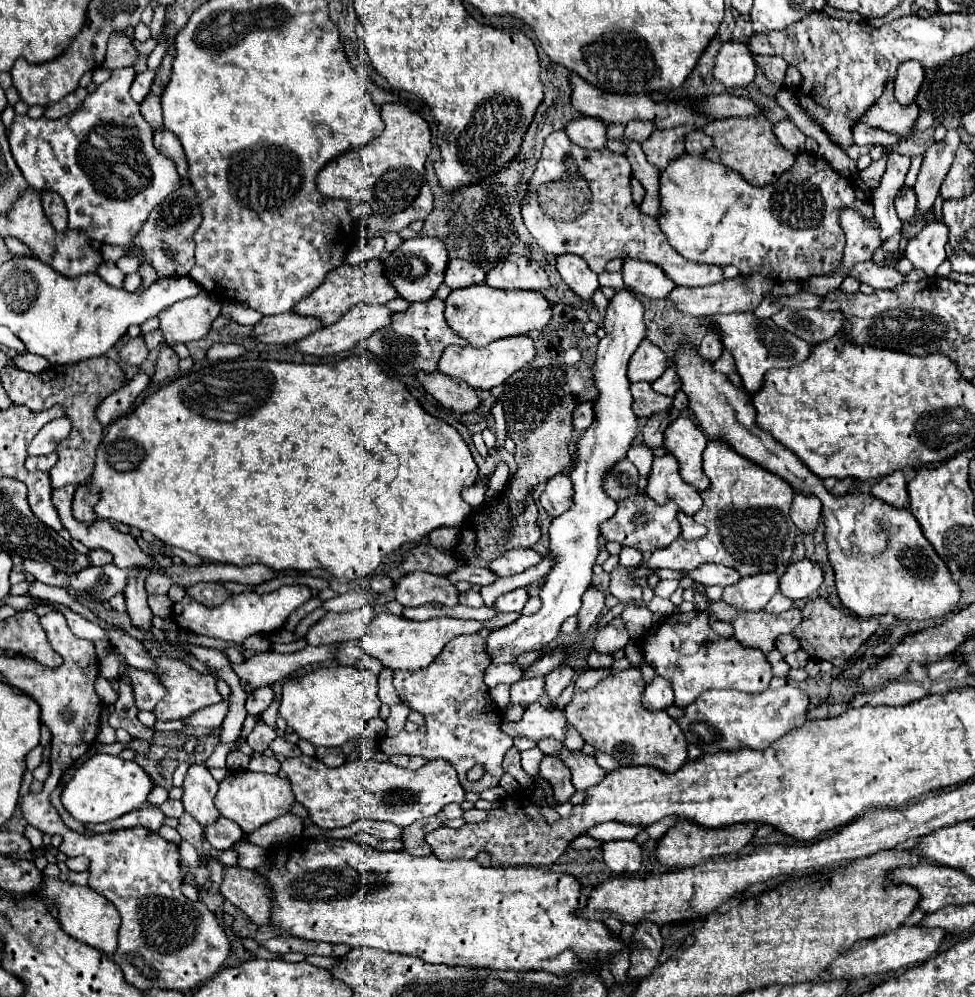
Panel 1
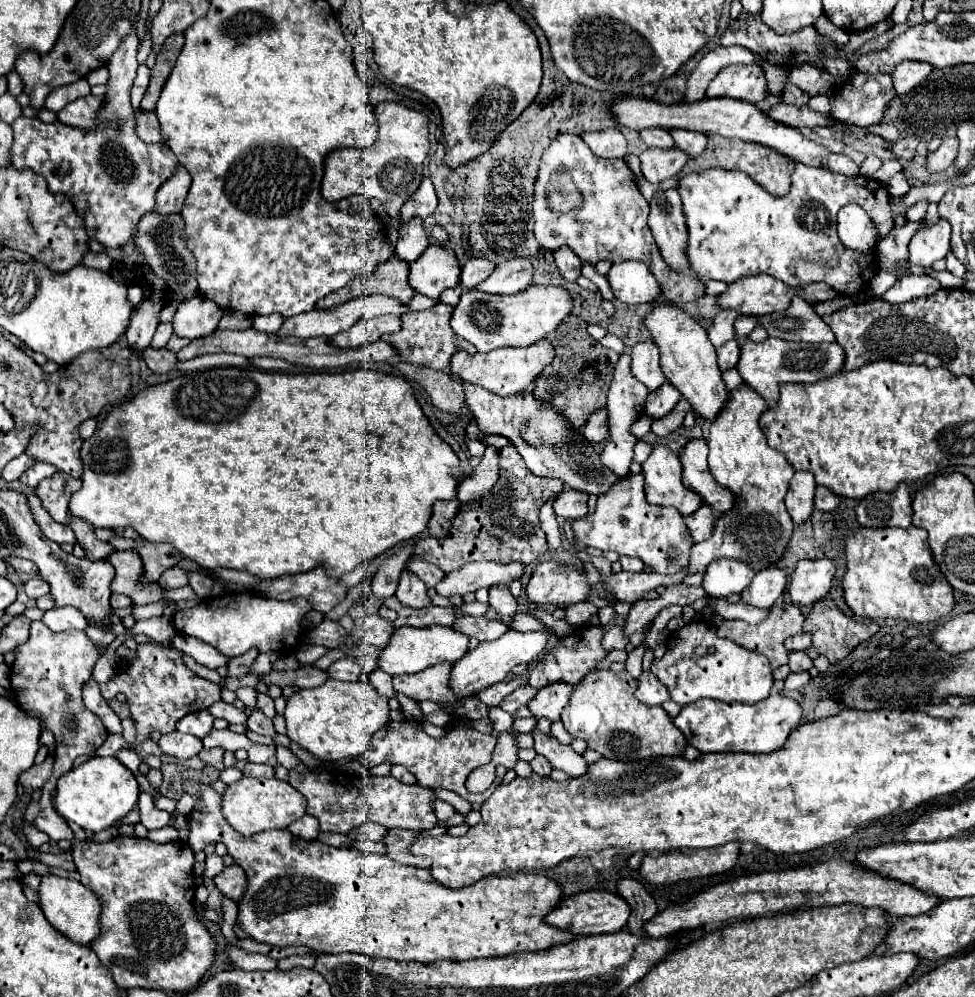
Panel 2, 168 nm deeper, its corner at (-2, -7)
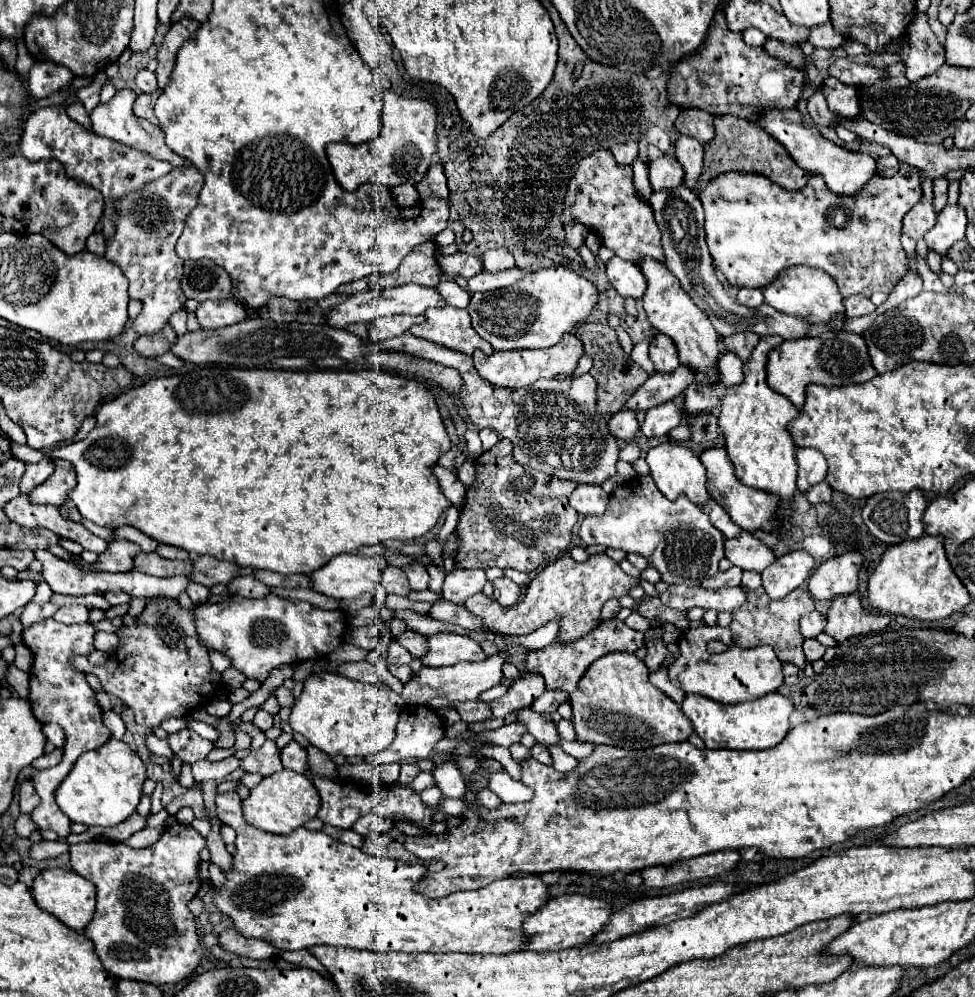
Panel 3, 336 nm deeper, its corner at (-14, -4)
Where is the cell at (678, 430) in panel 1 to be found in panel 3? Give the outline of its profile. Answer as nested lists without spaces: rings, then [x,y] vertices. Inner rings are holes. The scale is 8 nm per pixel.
[[[708,448],[702,452],[700,456],[702,464],[706,466],[706,472],[708,472],[708,482],[706,482],[706,488],[710,492],[710,498],[716,500],[728,514],[730,518],[742,528],[742,530],[748,530],[748,532],[754,532],[754,530],[766,530],[766,532],[772,532],[772,528],[778,526],[776,522],[776,504],[778,504],[778,498],[770,492],[764,492],[764,490],[756,490],[756,488],[748,488],[746,484],[742,484],[736,476],[734,476],[734,466],[732,462],[728,460],[728,454],[724,448]]]

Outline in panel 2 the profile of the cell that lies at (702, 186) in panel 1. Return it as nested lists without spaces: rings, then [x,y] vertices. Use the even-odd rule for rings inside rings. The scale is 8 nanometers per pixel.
[[[796,163],[796,171],[792,175],[792,189],[784,197],[766,193],[756,181],[752,181],[742,171],[724,171],[724,169],[708,169],[702,173],[686,175],[680,181],[678,191],[684,203],[688,223],[690,265],[698,277],[716,279],[724,283],[734,283],[740,277],[766,273],[792,287],[808,285],[812,281],[824,281],[840,295],[858,295],[868,289],[870,277],[876,269],[876,257],[872,253],[872,259],[868,259],[866,253],[858,253],[842,245],[836,233],[836,213],[846,203],[858,203],[870,215],[880,237],[888,235],[894,227],[890,193],[884,183],[862,175],[840,177],[836,173],[828,173],[828,169],[806,167],[800,163]]]

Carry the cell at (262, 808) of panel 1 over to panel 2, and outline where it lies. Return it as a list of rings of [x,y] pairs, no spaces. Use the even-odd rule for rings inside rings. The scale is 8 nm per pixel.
[[[242,777],[238,783],[228,785],[222,797],[222,813],[226,821],[244,837],[256,835],[268,829],[286,829],[290,823],[298,821],[306,813],[306,799],[288,783],[280,779],[254,779]]]

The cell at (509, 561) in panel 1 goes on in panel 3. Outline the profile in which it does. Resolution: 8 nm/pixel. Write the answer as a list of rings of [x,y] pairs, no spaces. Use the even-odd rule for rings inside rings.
[[[454,568],[444,580],[442,596],[448,602],[462,604],[466,598],[480,592],[484,588],[484,584],[486,584],[486,572],[484,570],[480,570],[480,568],[476,568],[476,570]]]

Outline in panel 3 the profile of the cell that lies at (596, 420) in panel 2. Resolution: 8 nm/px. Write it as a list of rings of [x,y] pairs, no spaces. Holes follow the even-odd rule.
[[[620,410],[618,414],[612,414],[608,420],[608,428],[610,434],[616,436],[618,440],[632,440],[638,432],[638,420],[636,420],[636,412],[634,410]]]

